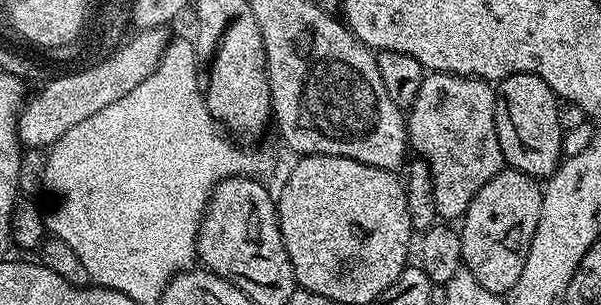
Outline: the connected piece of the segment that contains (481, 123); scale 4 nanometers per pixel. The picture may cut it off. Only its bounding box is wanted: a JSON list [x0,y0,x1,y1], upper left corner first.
[405,73,505,219]

